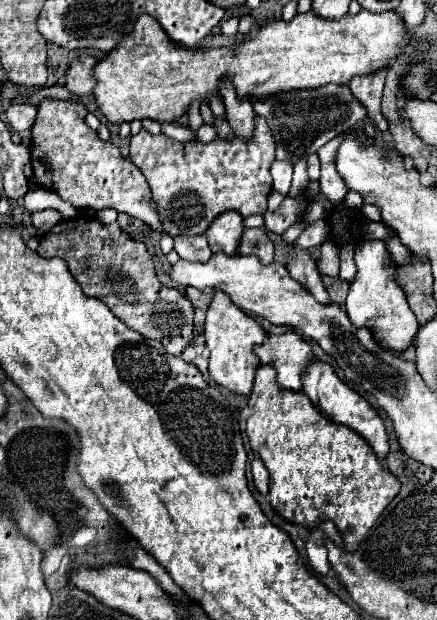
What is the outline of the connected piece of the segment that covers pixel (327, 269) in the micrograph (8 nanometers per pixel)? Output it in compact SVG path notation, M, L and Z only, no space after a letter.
M323 242L321 244L319 272L327 274L327 276L337 276L339 274L339 256L337 256L337 248L335 248L333 242Z

